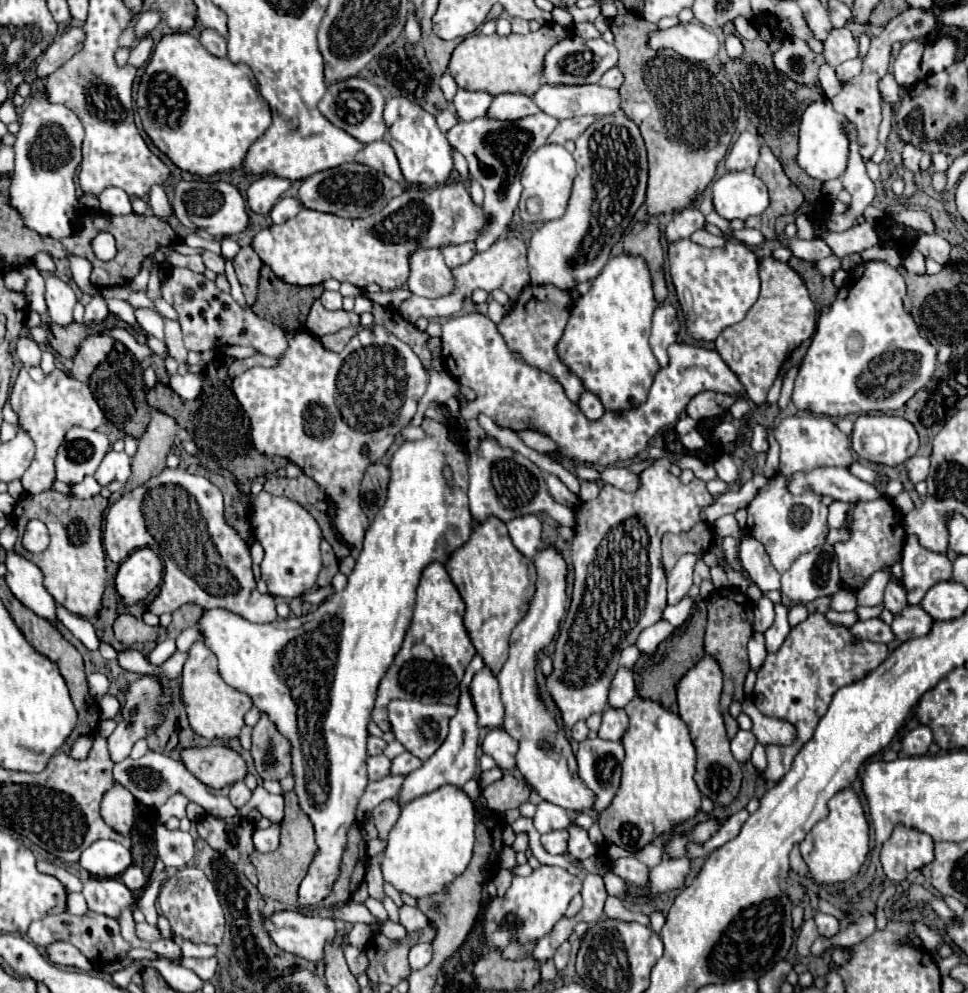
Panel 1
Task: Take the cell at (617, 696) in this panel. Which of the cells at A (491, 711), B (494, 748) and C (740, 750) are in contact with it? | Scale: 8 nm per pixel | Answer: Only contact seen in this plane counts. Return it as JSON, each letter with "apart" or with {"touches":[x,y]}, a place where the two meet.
{"A":"apart","B":"apart","C":"apart"}

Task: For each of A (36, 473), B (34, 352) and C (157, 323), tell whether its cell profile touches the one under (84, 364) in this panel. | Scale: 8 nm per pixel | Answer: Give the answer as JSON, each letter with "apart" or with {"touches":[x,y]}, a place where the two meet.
{"A":{"touches":[78,379]},"B":"apart","C":"apart"}

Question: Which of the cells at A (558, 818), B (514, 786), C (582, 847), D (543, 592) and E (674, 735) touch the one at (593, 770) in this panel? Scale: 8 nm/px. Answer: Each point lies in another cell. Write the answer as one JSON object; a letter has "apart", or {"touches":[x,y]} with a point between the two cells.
{"A":"apart","B":"apart","C":"apart","D":{"touches":[584,782]},"E":{"touches":[620,777]}}

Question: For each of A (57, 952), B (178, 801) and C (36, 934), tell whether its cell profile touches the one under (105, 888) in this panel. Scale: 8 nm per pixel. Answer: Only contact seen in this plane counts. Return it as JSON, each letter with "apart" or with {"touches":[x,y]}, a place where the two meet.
{"A":"apart","B":"apart","C":{"touches":[102,913]}}

